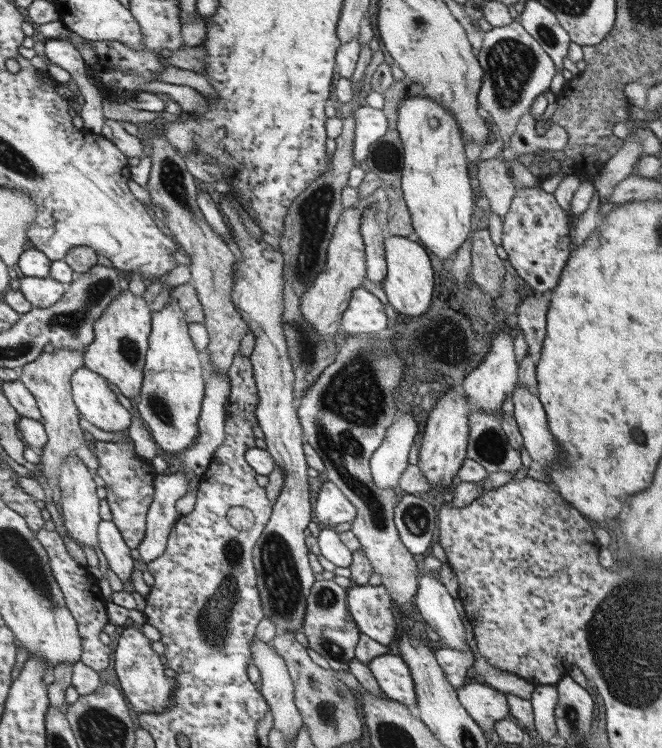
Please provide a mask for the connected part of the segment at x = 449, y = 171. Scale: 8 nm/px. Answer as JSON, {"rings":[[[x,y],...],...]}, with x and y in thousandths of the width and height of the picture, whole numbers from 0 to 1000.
{"rings":[[[624,123],[604,136],[600,172],[610,207],[606,253],[627,317],[662,349],[680,345],[707,318],[718,266],[693,162],[669,140]]]}

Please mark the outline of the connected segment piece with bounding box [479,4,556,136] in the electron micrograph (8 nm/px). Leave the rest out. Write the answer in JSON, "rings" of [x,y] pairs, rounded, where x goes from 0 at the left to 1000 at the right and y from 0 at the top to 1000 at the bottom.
{"rings":[[[770,5],[767,15],[775,21],[770,32],[746,36],[731,44],[724,80],[733,100],[724,136],[725,143],[740,152],[755,176],[773,182],[784,158],[801,147],[804,136],[816,128],[816,123],[831,119],[840,91],[837,83],[828,78],[831,72],[790,37],[778,5]]]}

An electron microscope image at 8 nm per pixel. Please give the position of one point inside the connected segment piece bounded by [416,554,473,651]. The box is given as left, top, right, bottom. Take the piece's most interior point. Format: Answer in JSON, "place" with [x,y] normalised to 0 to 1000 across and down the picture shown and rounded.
{"place":[662,813]}

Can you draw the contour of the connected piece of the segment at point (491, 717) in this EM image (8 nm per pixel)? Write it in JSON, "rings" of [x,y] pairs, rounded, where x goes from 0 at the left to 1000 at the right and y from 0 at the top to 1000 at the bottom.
{"rings":[[[727,913],[698,916],[689,921],[701,947],[730,969],[731,979],[740,979],[748,967],[772,955],[770,936],[754,921],[728,917]]]}

